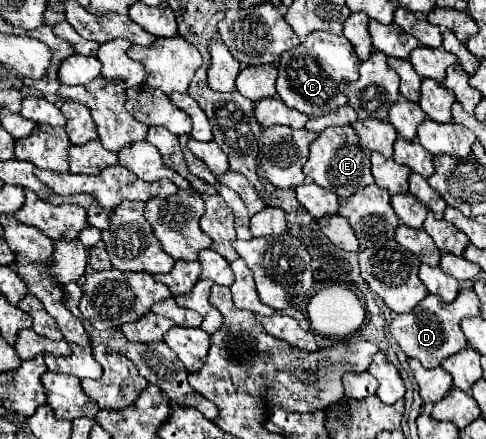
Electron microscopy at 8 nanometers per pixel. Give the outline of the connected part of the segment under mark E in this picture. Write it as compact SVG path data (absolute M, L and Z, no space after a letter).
M335 126L335 128L327 128L313 140L313 144L309 146L309 160L305 162L303 172L317 186L337 194L339 198L347 198L353 192L375 182L371 176L369 158L371 152L367 148L361 148L357 134L351 126Z

